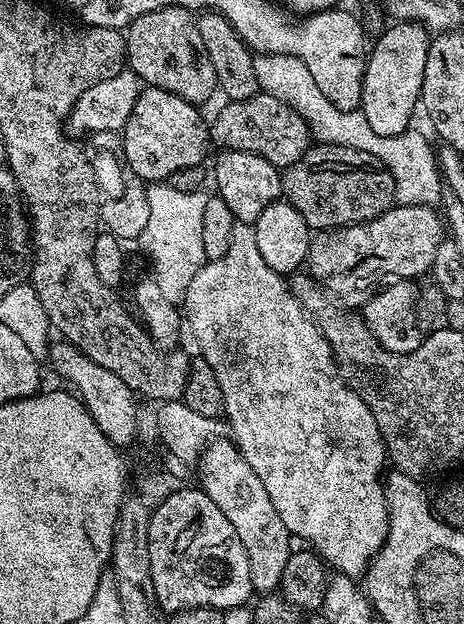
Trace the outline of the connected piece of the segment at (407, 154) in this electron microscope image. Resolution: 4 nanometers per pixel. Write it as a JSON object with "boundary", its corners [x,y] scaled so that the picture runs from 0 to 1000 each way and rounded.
{"boundary":[[[558,87],[550,90],[545,112],[554,112],[554,131],[560,143],[584,154],[606,157],[670,205],[670,216],[681,226],[700,231],[733,231],[772,244],[808,250],[847,279],[851,293],[851,319],[860,327],[925,327],[948,325],[948,314],[959,290],[946,274],[942,244],[929,231],[894,208],[879,208],[851,220],[823,220],[808,215],[795,196],[778,178],[746,179],[726,176],[692,143],[683,131],[675,131],[675,119],[657,107],[657,99],[619,87]]]}

